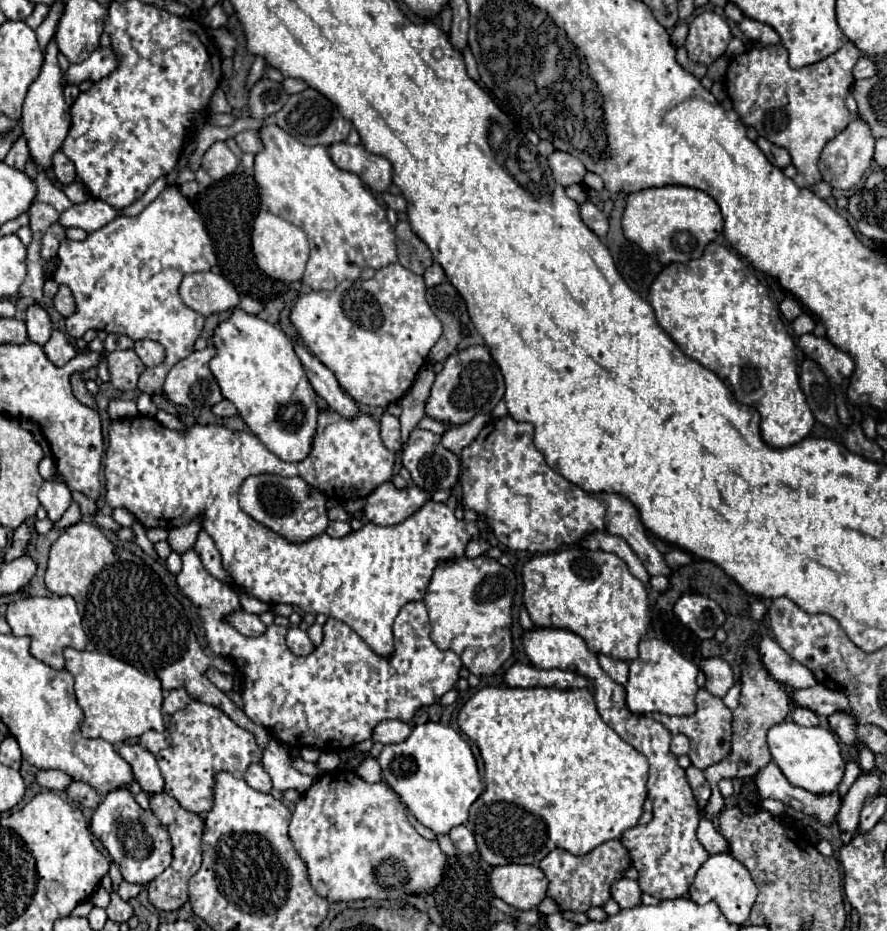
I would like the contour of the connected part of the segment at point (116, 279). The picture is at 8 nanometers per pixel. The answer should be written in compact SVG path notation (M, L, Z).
M167 186L139 216L121 216L103 226L97 232L91 232L85 240L63 240L59 246L59 266L53 274L53 280L57 284L65 284L71 288L77 310L73 316L65 320L67 332L73 338L81 338L87 330L105 330L115 334L125 334L131 340L155 340L163 344L165 348L165 360L159 366L153 366L145 370L139 376L139 390L147 394L163 394L163 382L167 376L167 370L173 368L179 360L187 358L187 354L193 352L195 340L201 336L205 326L205 316L193 312L191 308L185 308L183 300L179 298L179 284L185 278L185 274L195 272L209 272L217 264L217 256L213 250L213 242L205 230L205 224L201 216L195 212L195 208L189 204L189 200L183 196L179 186Z

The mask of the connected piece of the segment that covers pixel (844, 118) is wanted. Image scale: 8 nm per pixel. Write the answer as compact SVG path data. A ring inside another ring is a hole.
M845 42L835 54L801 70L789 68L787 58L789 54L781 44L745 52L729 64L725 88L741 124L755 128L771 144L783 146L791 154L797 170L794 182L811 188L821 180L817 160L823 146L853 120L853 114L845 108L845 98L853 84L851 70L861 58L861 52L851 42Z

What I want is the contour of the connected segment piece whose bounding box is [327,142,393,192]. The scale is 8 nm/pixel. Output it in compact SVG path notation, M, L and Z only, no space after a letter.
M339 142L339 144L331 144L327 150L335 166L359 174L361 182L369 186L373 192L385 192L389 188L393 168L387 158L367 152L363 144L351 146L347 142Z

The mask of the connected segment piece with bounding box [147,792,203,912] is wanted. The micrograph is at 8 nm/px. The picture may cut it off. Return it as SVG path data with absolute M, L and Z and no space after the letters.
M161 792L157 796L151 798L151 810L153 814L161 820L161 824L169 830L171 834L171 844L173 844L173 862L171 866L159 874L155 880L151 880L147 884L147 892L149 892L149 902L157 908L157 910L163 910L163 912L175 912L179 910L189 894L187 894L187 882L189 878L201 868L201 836L203 836L203 820L193 814L193 812L187 812L179 806L179 802L175 802L175 798L171 798L169 794Z

